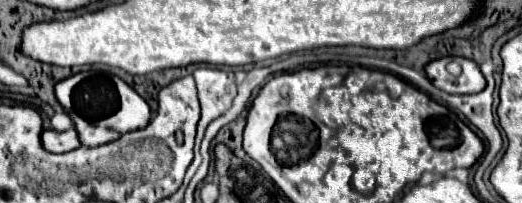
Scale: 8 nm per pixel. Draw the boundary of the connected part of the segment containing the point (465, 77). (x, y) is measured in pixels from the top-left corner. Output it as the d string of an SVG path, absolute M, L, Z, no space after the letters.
M439 57L423 67L427 79L445 93L467 95L479 93L485 87L485 79L479 65L465 57Z

